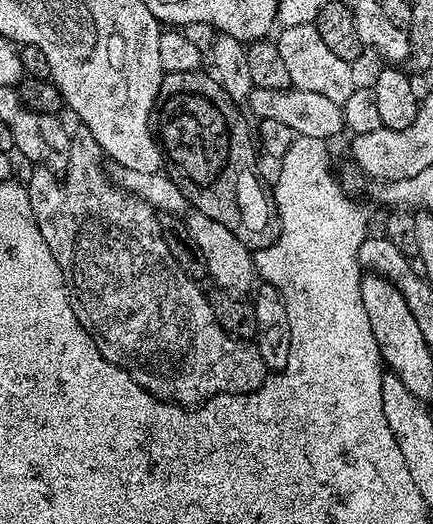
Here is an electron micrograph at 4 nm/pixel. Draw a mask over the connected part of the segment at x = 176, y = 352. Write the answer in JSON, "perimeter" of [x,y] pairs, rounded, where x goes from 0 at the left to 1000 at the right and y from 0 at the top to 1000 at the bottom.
{"perimeter":[[[180,246],[180,252],[169,252],[162,305],[141,340],[127,328],[104,323],[79,323],[72,328],[69,344],[58,344],[55,355],[65,368],[65,384],[74,391],[74,414],[83,414],[83,429],[92,429],[92,452],[102,452],[111,475],[120,475],[120,490],[129,490],[129,506],[139,506],[139,521],[148,521],[152,553],[162,559],[162,580],[171,592],[171,603],[185,613],[185,620],[194,620],[199,634],[224,655],[226,672],[233,674],[242,691],[286,704],[305,719],[305,727],[314,727],[314,735],[323,735],[344,754],[381,761],[386,769],[406,769],[413,777],[453,777],[494,754],[570,754],[600,742],[600,735],[619,721],[619,702],[600,681],[596,664],[587,660],[584,653],[547,647],[517,635],[517,628],[508,628],[494,594],[485,586],[478,557],[473,553],[467,557],[457,550],[464,546],[450,534],[434,531],[425,513],[416,513],[416,506],[406,506],[406,490],[397,490],[397,483],[388,483],[388,468],[379,468],[374,450],[374,429],[356,397],[323,376],[284,365],[279,357],[263,355],[247,321],[240,317],[240,298],[231,277],[222,269],[222,261],[212,261],[208,250]]]}

